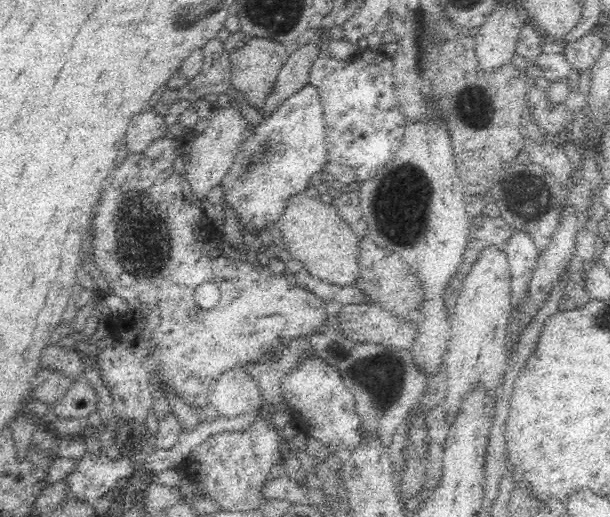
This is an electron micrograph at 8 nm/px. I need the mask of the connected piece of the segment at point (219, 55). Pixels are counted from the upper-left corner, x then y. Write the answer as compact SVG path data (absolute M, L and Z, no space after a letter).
M219 37L211 38L202 50L203 65L199 73L178 90L165 87L160 102L170 106L180 99L195 101L206 94L220 95L230 92L231 62L222 40Z

